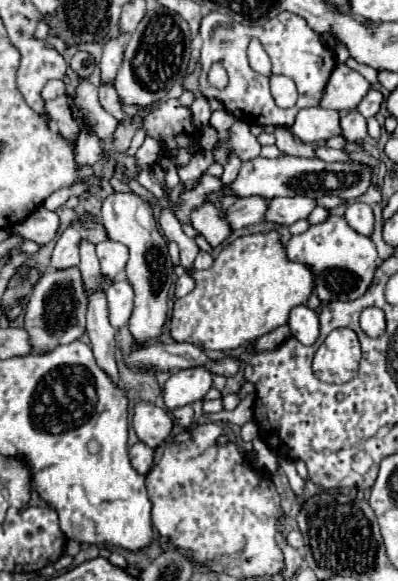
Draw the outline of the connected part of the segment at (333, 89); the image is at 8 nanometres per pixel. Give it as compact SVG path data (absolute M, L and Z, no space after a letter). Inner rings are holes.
M340 63L332 71L332 77L326 85L320 107L336 109L336 111L356 109L358 101L362 101L362 97L366 97L366 93L370 89L372 89L372 85L360 73L346 67L344 63Z

